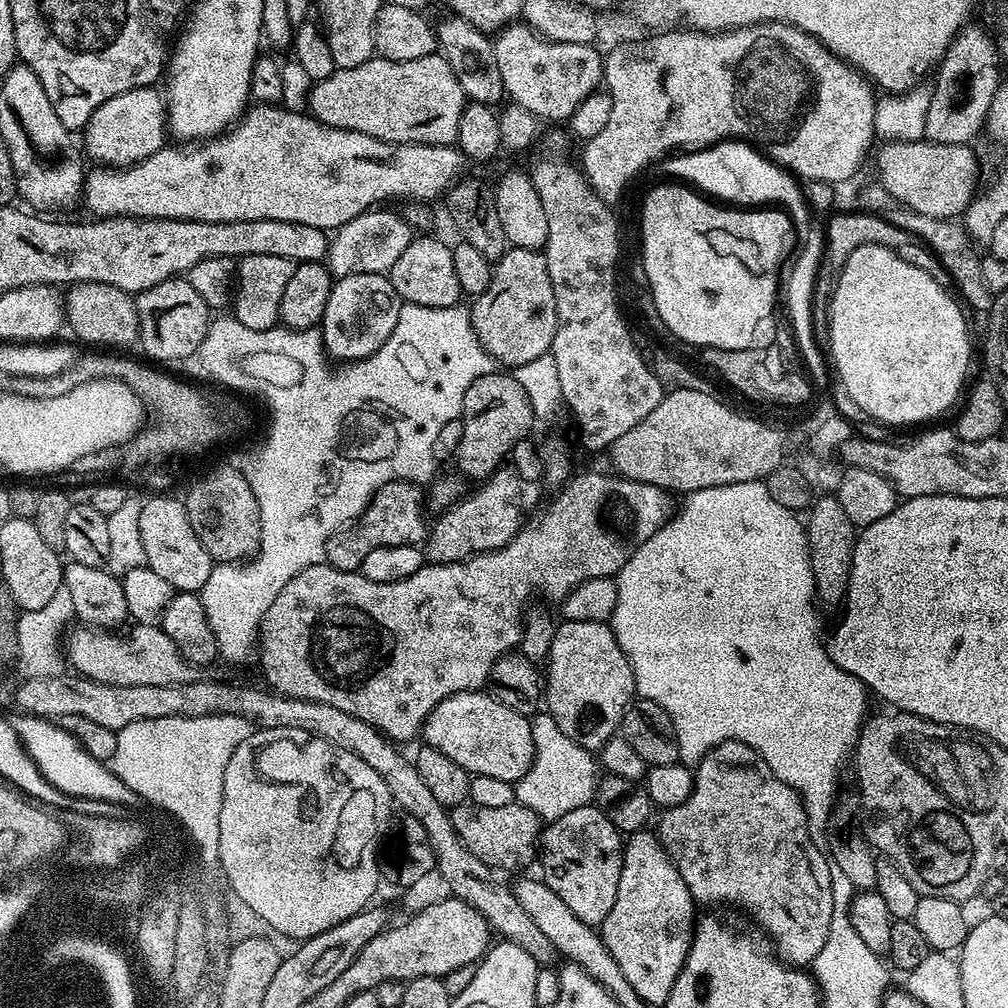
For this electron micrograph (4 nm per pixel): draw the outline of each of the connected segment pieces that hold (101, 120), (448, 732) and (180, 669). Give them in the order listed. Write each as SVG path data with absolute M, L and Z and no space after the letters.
M156 86L135 88L102 102L102 106L94 110L94 114L82 129L82 148L87 155L89 152L96 159L97 165L127 168L130 164L150 158L159 148L165 147L168 109L161 89L160 92L158 89Z
M484 690L450 694L424 724L422 740L427 747L442 750L446 758L458 762L472 776L502 778L515 785L534 762L534 734L529 717L502 706L495 696Z
M155 624L131 625L132 633L129 636L119 636L116 630L105 630L91 626L76 626L68 636L68 660L72 663L73 673L85 676L98 682L106 682L114 686L174 686L175 684L188 684L197 679L197 669L178 650L178 646L170 634Z

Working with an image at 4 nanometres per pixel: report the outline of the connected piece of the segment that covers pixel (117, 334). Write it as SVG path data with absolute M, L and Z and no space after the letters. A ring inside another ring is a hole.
M102 282L74 284L67 292L64 300L66 324L69 329L72 327L76 331L78 339L85 340L88 346L107 346L112 350L124 350L127 349L124 348L127 344L137 343L140 323L136 313L136 301L129 293L118 290L118 286Z

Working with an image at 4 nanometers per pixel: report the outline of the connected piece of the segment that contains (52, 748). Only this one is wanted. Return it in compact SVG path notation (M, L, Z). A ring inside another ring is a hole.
M28 713L14 714L9 717L11 728L18 734L19 740L23 742L40 773L52 785L58 786L64 793L108 800L112 804L123 804L126 808L139 805L140 799L134 790L130 790L103 761L90 757L90 754L82 750L81 744L72 735L61 730L57 723Z

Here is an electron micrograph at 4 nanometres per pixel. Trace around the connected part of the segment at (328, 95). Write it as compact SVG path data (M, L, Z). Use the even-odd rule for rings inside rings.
M443 54L414 58L410 62L394 62L373 58L362 66L337 68L330 78L317 80L308 96L311 115L331 128L354 130L370 134L391 144L450 144L455 145L458 126L462 122L466 97L450 62Z

